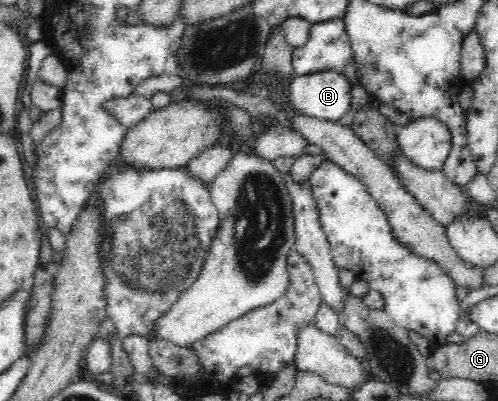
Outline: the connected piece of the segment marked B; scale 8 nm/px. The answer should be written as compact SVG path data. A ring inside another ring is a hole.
M337 72L309 73L307 76L296 75L289 83L288 102L298 116L315 118L321 121L339 121L351 107L352 85Z

